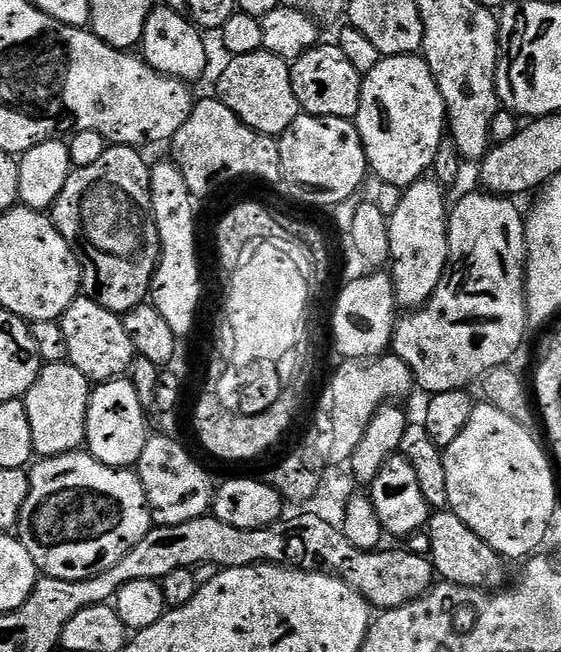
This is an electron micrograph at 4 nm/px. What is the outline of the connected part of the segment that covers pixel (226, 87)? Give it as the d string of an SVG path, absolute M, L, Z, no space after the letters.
M263 50L231 57L216 80L215 99L221 100L250 130L278 138L302 115L298 98L294 98L289 61Z

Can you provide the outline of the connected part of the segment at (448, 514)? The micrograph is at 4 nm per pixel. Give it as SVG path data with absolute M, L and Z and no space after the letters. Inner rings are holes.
M451 510L433 511L428 517L426 531L432 543L430 559L435 575L441 581L485 590L499 589L505 583L504 572L500 569L502 557L490 545L482 542L482 538L478 538L478 534L474 534L474 530L470 530L470 526L458 518L458 514Z

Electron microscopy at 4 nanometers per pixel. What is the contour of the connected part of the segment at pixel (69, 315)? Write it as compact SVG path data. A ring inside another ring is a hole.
M81 294L64 311L59 321L66 338L67 363L82 370L93 385L119 380L131 373L132 364L137 358L136 347L134 342L130 342L130 334L126 334L126 326L117 313L98 306L98 302Z

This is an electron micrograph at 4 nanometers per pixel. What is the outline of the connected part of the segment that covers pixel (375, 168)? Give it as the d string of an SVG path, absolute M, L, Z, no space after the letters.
M423 55L381 58L374 70L362 76L362 98L354 121L362 138L371 175L377 176L380 184L393 184L401 190L415 184L431 169L438 148L446 139L447 115L448 107L444 104L442 94L434 82L434 74L430 74L430 66Z

